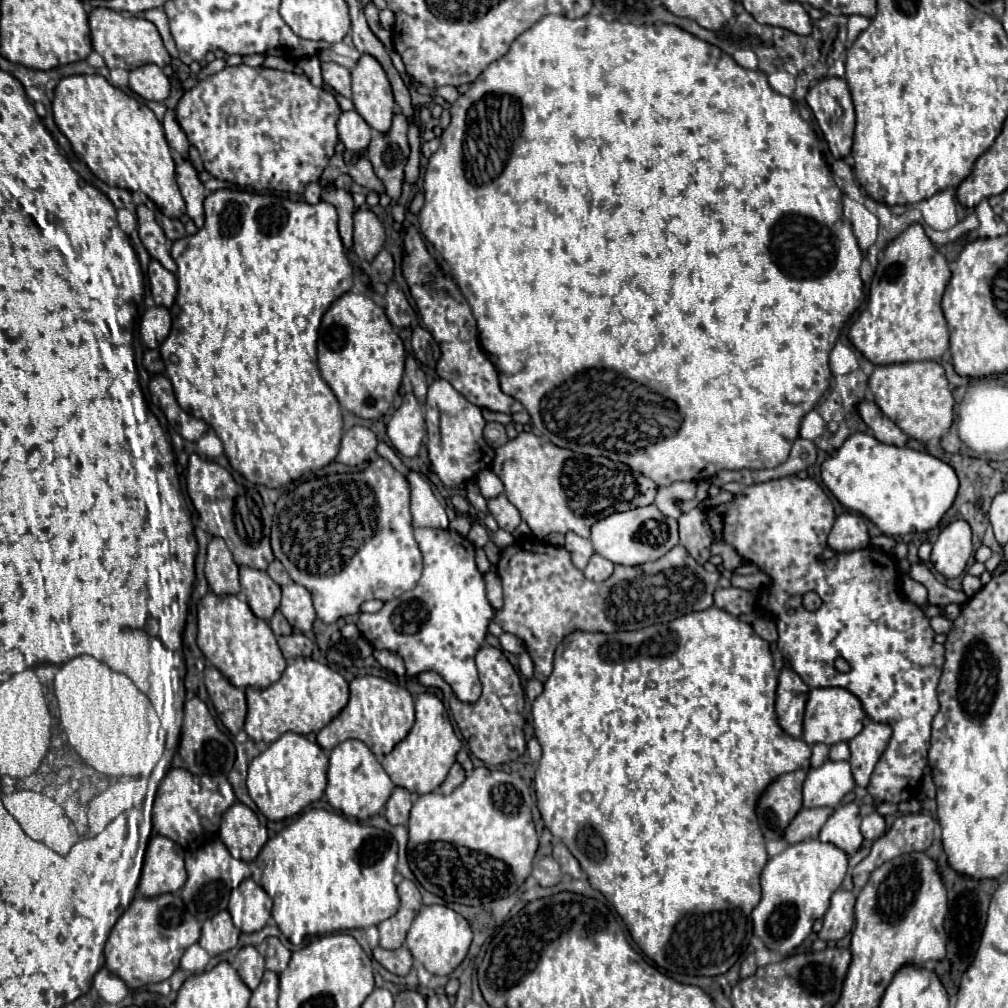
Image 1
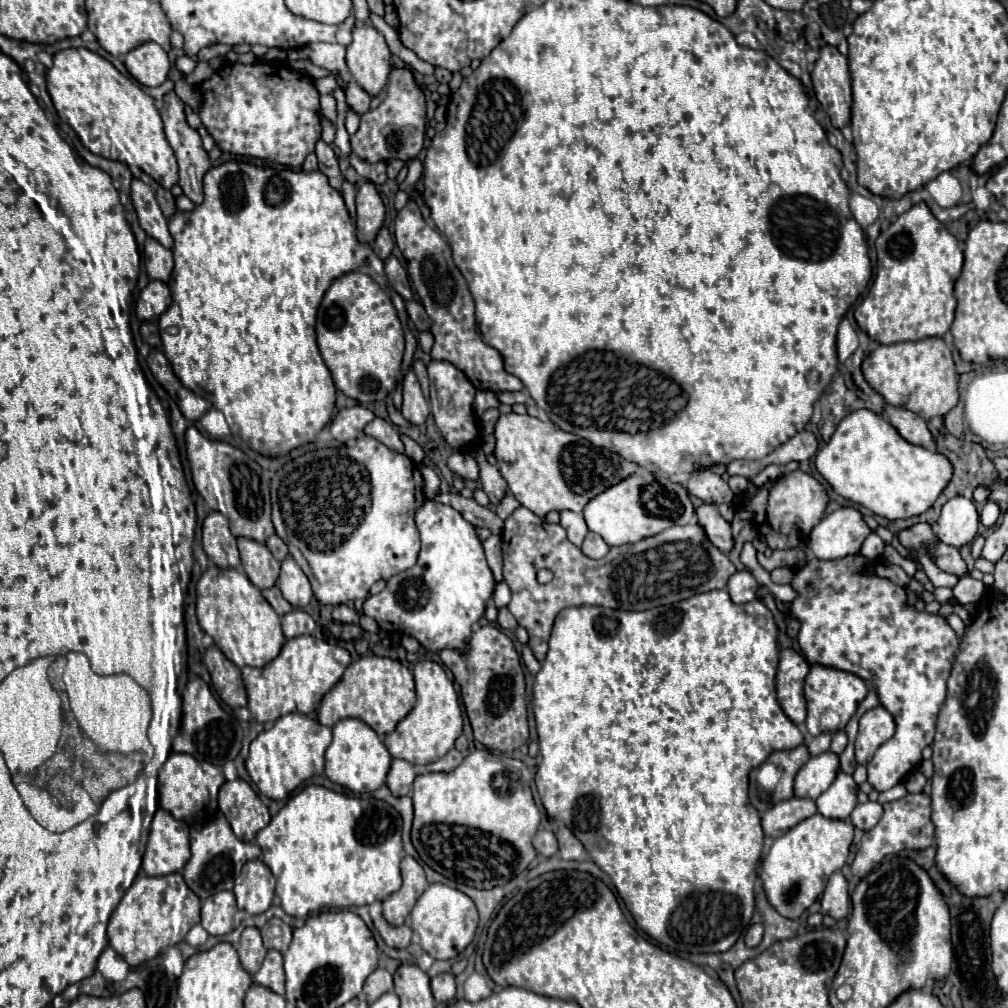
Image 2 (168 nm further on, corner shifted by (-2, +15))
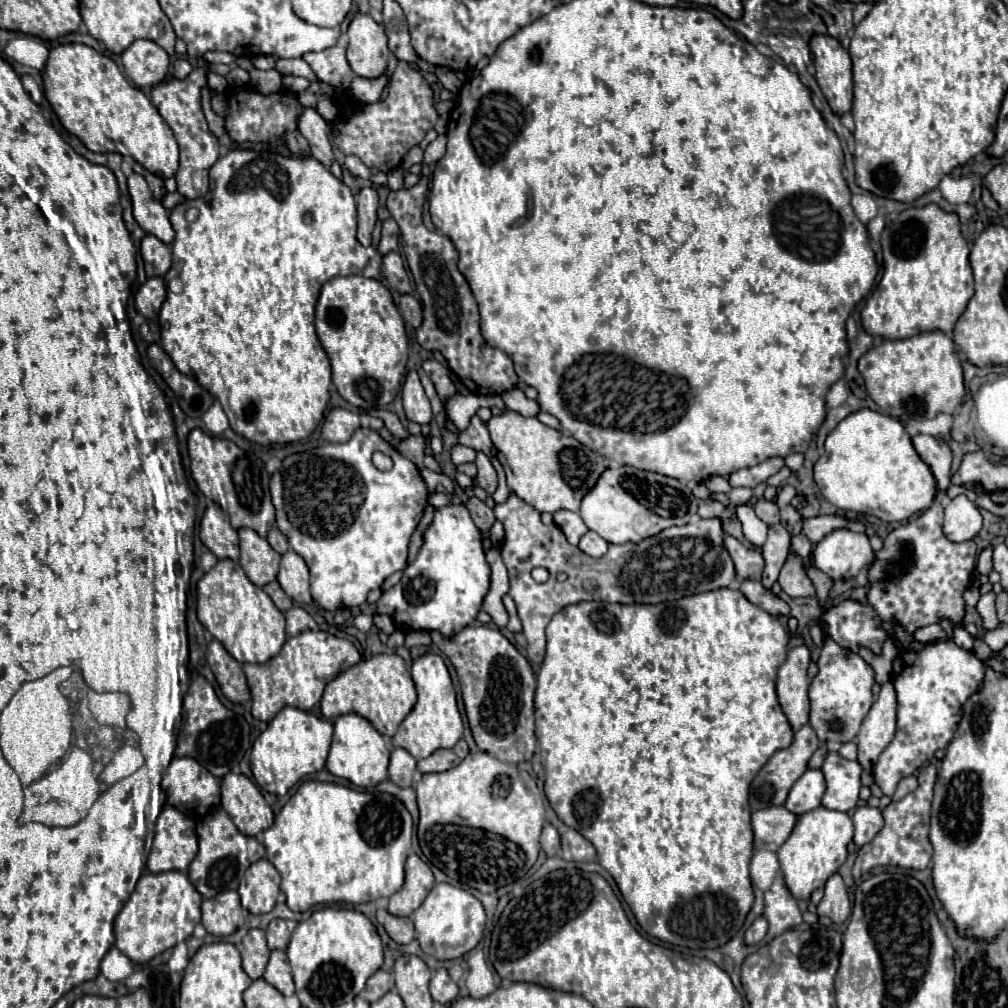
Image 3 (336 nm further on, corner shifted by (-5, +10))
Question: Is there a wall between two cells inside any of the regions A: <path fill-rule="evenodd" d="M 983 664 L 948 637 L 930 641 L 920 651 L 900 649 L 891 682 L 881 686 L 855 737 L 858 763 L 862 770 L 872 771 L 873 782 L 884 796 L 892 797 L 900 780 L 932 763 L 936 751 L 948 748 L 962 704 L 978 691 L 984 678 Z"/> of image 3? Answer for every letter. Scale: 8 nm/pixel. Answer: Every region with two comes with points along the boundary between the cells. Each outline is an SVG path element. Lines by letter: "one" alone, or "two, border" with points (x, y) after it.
A: two, border (891, 681), (896, 699), (895, 732), (889, 743), (877, 756), (872, 770)

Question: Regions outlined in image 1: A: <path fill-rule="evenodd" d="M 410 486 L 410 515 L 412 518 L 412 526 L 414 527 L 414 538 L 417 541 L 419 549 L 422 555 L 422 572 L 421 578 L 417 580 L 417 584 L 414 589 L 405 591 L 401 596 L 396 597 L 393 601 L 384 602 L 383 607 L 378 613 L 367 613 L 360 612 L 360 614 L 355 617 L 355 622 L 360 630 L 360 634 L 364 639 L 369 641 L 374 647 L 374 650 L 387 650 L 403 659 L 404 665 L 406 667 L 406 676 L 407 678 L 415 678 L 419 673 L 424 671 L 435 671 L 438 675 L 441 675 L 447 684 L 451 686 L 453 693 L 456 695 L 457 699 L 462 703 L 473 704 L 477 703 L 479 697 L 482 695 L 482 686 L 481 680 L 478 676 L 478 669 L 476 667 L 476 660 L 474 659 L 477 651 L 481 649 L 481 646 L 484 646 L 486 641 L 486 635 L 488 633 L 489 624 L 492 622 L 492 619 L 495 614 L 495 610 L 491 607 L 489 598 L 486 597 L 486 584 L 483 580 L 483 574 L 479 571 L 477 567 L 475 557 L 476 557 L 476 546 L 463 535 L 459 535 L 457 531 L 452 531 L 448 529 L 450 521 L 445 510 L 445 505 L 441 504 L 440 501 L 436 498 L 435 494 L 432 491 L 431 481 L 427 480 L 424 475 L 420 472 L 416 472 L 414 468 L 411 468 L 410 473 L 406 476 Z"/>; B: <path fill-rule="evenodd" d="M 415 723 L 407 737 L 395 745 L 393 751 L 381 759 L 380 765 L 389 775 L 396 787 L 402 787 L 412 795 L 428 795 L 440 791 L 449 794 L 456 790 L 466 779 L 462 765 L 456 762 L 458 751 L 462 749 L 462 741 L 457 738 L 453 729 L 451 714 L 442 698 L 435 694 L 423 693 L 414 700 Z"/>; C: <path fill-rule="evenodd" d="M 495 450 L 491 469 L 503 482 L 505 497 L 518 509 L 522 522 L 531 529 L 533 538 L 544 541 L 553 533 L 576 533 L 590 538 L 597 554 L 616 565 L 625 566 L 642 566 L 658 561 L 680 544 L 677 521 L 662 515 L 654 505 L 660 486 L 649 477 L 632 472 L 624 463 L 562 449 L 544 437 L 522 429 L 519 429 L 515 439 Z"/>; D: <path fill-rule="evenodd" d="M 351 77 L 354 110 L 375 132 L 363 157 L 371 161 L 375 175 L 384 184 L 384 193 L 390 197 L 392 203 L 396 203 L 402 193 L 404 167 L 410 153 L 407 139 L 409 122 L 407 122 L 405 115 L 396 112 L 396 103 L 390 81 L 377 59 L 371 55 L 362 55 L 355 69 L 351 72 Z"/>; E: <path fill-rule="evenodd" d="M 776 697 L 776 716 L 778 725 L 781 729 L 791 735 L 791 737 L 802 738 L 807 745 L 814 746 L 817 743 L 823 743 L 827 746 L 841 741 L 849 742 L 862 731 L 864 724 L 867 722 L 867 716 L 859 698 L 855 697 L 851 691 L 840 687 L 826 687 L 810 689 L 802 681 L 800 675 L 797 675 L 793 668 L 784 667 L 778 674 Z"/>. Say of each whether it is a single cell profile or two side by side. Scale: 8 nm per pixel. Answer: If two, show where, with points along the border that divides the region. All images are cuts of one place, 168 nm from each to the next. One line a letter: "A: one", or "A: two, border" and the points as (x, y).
A: two, border (447, 528), (420, 527), (414, 529)
B: two, border (456, 762), (450, 767), (446, 777), (440, 784), (439, 790)
C: two, border (653, 504), (616, 512), (601, 518), (591, 528), (590, 537)
D: two, border (396, 112), (392, 116), (388, 129), (385, 132), (375, 133)
E: two, border (810, 689), (804, 707), (802, 737)

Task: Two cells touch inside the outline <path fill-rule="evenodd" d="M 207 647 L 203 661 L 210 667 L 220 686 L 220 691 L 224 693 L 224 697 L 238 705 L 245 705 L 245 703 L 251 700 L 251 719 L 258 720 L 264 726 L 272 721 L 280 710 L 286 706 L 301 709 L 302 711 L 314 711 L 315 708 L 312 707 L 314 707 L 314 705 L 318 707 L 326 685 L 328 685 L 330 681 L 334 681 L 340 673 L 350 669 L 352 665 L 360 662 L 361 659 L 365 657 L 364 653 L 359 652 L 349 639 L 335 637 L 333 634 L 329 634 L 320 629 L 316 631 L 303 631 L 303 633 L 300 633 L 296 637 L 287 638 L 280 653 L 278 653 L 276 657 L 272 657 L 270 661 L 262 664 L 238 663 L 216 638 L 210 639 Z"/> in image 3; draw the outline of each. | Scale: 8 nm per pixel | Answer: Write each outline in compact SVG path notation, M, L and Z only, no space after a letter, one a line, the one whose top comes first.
M320 629L287 638L280 653L270 661L243 664L252 701L251 719L265 726L286 706L314 711L312 707L318 707L326 685L364 657L349 639L335 637Z
M216 638L210 639L207 647L203 661L214 674L220 691L232 703L245 705L251 700L251 695L243 664L238 663Z

